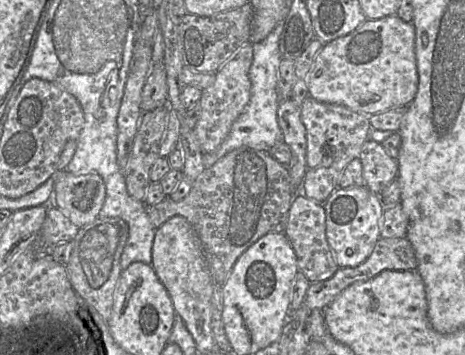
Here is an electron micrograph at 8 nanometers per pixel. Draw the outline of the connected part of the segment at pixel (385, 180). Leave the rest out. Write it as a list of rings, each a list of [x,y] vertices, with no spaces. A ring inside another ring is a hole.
[[[371,137],[363,144],[359,160],[362,164],[365,186],[372,193],[379,194],[397,177],[397,160]]]

